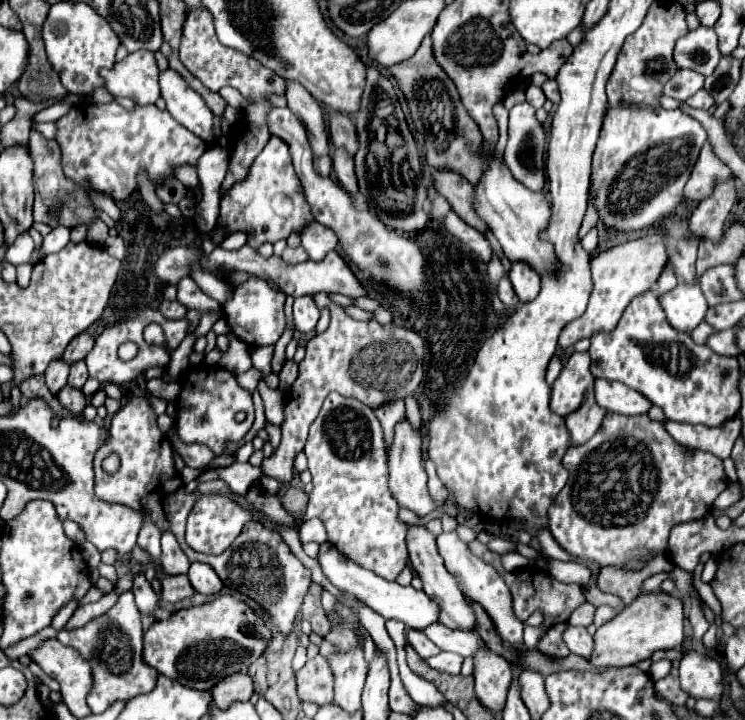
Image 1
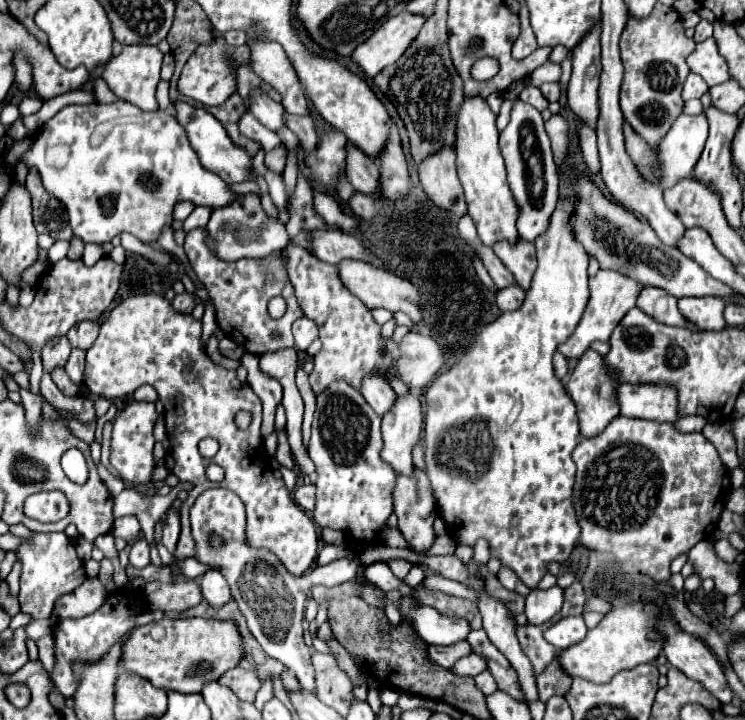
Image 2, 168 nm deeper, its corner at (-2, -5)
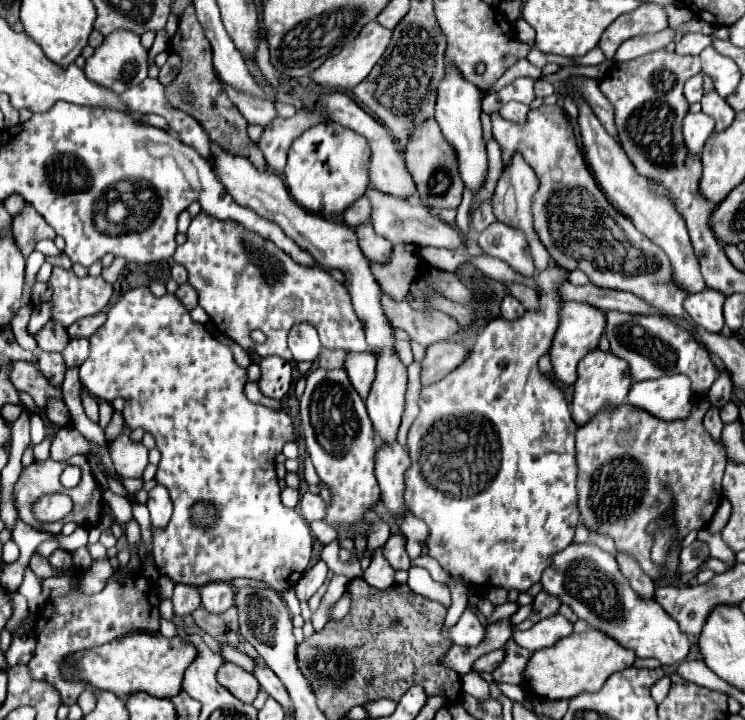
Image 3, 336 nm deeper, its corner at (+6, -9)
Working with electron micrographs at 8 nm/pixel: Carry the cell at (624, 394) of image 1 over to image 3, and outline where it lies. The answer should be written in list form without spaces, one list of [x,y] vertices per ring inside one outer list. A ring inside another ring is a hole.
[[[670,375],[654,381],[634,383],[628,393],[628,403],[648,413],[672,421],[686,419],[690,415],[694,393],[686,375]]]

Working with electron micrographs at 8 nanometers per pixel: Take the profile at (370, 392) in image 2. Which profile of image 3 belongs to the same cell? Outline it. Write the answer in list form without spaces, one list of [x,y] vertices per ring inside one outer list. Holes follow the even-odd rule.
[[[346,351],[344,369],[346,369],[354,389],[358,391],[358,395],[366,399],[368,391],[372,387],[374,373],[376,373],[376,357],[370,351],[362,351],[362,353]]]

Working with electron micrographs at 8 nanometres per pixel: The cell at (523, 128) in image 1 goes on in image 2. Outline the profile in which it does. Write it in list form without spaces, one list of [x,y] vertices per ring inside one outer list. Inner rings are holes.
[[[518,99],[512,107],[510,123],[500,133],[500,149],[508,171],[508,185],[512,187],[512,193],[520,203],[520,219],[518,219],[520,237],[524,241],[534,241],[548,227],[548,219],[554,211],[558,199],[558,185],[560,185],[558,169],[550,147],[550,137],[544,129],[540,111]]]

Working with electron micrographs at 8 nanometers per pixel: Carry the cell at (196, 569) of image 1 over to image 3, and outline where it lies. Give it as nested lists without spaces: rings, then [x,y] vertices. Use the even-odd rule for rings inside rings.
[[[208,583],[208,587],[200,587],[202,605],[210,613],[224,613],[234,605],[234,587],[230,583]]]

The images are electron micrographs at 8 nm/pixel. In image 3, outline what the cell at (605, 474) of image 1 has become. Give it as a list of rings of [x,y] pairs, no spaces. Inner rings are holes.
[[[700,399],[686,419],[662,421],[650,415],[644,409],[624,405],[608,405],[586,425],[576,431],[576,459],[578,459],[578,491],[580,491],[580,517],[588,525],[588,529],[610,535],[616,543],[616,549],[628,551],[634,559],[640,559],[640,567],[652,575],[652,579],[660,579],[662,571],[650,559],[652,537],[646,533],[648,523],[656,517],[664,515],[668,509],[668,491],[664,487],[672,487],[672,499],[676,499],[676,527],[678,539],[684,539],[692,529],[704,529],[710,525],[720,499],[722,499],[722,475],[726,467],[726,451],[718,445],[710,433],[702,425],[702,417],[710,409],[708,399]]]

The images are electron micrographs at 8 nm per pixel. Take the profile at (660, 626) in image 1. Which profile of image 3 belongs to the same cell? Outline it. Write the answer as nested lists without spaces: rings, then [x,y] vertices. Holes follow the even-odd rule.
[[[584,631],[584,633],[572,633],[552,647],[534,651],[528,667],[524,669],[524,687],[532,697],[546,699],[546,701],[558,701],[558,699],[572,699],[582,693],[594,693],[600,691],[608,675],[626,669],[634,663],[636,655],[632,655],[628,649],[614,643],[614,639],[608,639],[606,635],[600,635],[598,631]]]

